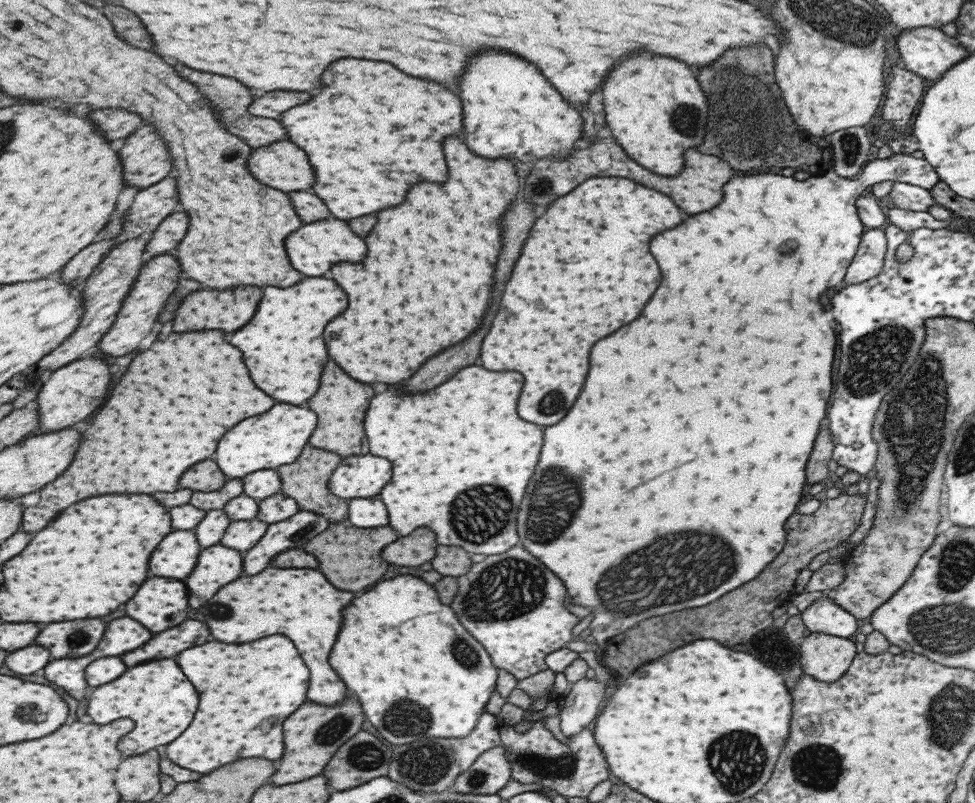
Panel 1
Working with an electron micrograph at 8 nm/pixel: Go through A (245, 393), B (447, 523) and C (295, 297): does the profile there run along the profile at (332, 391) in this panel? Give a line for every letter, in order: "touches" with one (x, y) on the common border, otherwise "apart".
A: apart
B: touches (362, 421)
C: touches (318, 383)

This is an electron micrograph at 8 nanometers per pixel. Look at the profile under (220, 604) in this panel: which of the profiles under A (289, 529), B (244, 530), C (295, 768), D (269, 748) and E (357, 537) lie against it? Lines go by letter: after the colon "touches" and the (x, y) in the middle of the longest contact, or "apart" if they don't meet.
A: touches (255, 573)
B: apart
C: touches (327, 704)
D: touches (292, 645)
E: touches (331, 583)

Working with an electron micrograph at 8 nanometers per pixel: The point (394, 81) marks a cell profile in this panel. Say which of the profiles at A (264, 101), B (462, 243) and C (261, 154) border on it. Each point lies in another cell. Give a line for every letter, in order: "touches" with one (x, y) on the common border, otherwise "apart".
A: touches (292, 106)
B: touches (426, 180)
C: touches (306, 159)

